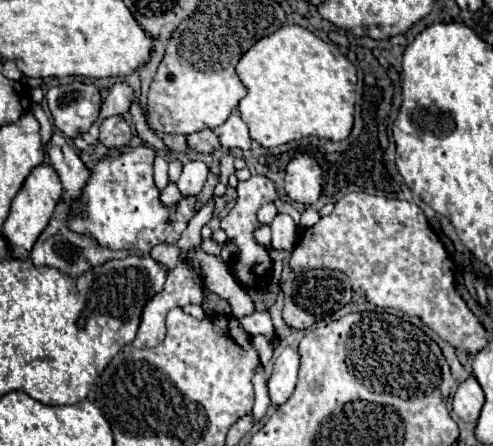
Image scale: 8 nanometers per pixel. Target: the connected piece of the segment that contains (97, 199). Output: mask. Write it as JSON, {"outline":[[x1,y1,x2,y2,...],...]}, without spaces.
{"outline":[[149,146,131,148,115,158,105,158,93,168,93,176,83,190,83,202,79,204,85,218,71,220,73,232,89,234,97,244,111,250,139,250,149,252,161,242,175,244,185,230,189,218,195,214,195,198,181,198,177,208,167,208,159,202,159,190,153,182,153,158,155,152]]}

